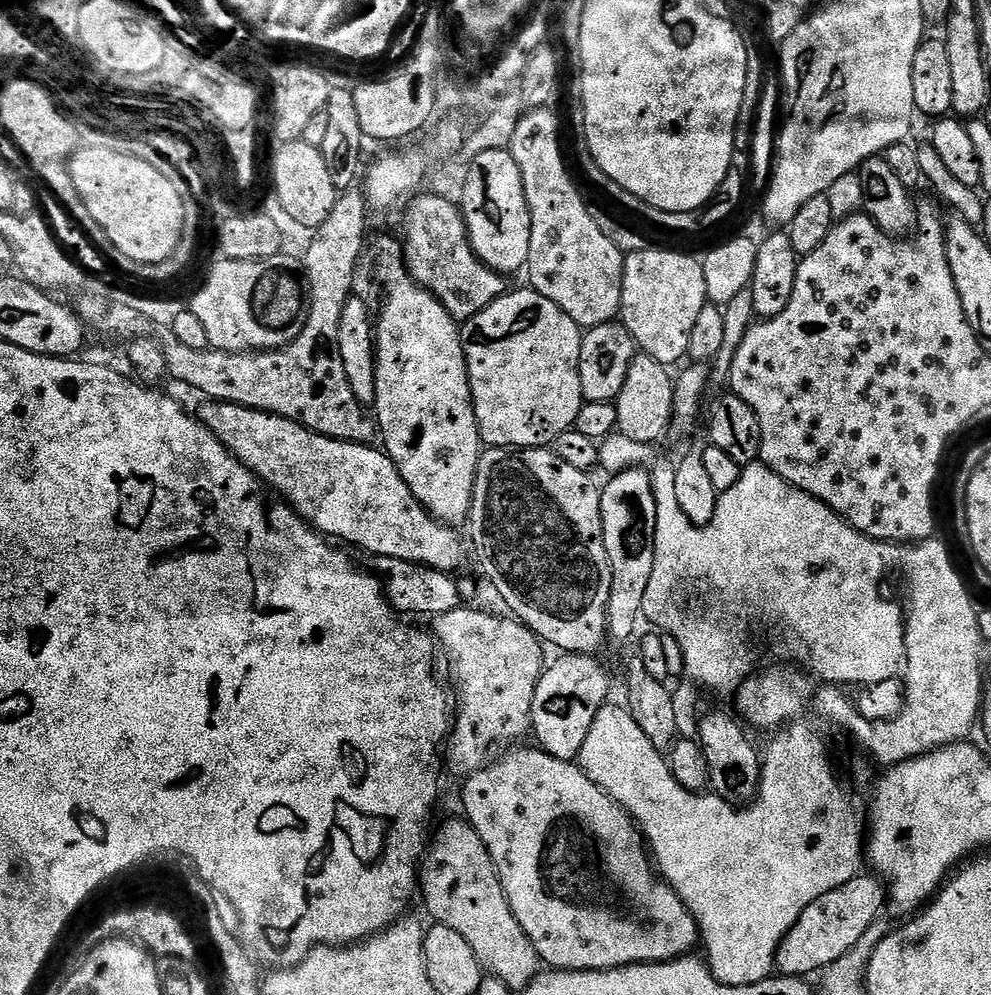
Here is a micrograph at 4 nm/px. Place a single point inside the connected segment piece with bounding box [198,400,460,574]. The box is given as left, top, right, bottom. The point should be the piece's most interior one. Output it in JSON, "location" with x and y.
{"location":[353,491]}

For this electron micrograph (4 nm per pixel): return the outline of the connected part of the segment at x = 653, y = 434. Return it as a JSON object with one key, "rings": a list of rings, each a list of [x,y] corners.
{"rings":[[[638,354],[630,362],[626,382],[614,401],[618,410],[616,423],[619,435],[630,438],[633,442],[655,445],[673,427],[672,411],[674,410],[674,376],[665,365],[654,358]]]}

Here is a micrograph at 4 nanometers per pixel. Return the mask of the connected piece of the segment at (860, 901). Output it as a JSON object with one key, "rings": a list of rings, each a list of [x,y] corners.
{"rings":[[[875,875],[872,876],[856,876],[838,890],[822,894],[818,902],[812,902],[802,912],[796,925],[789,930],[780,949],[776,951],[779,975],[808,978],[811,977],[811,972],[823,973],[834,962],[838,962],[838,958],[842,958],[846,950],[854,950],[854,946],[858,946],[862,934],[866,934],[866,930],[870,930],[870,926],[881,919],[880,911],[884,904],[886,908],[885,889],[881,881]]]}

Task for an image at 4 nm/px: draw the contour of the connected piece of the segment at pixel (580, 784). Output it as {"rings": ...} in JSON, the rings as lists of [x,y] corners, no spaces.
{"rings":[[[516,746],[511,750],[505,751],[503,754],[496,757],[492,763],[487,764],[481,772],[475,772],[474,775],[467,777],[463,781],[464,784],[464,812],[469,824],[472,825],[473,830],[478,834],[478,838],[482,838],[482,842],[486,846],[486,850],[490,850],[490,858],[494,862],[496,872],[500,875],[502,882],[502,890],[506,894],[506,898],[510,902],[510,910],[514,914],[514,918],[518,918],[518,926],[522,926],[522,930],[526,930],[526,934],[530,938],[530,942],[534,946],[534,950],[540,955],[541,961],[549,969],[558,972],[597,972],[598,970],[610,970],[611,968],[624,968],[628,964],[660,964],[663,960],[677,960],[679,956],[689,955],[693,951],[692,948],[697,943],[701,943],[702,937],[700,935],[700,927],[696,925],[696,918],[692,911],[688,909],[682,902],[682,898],[678,898],[678,894],[668,885],[667,880],[663,879],[654,867],[653,857],[650,855],[649,849],[646,847],[646,841],[632,815],[622,807],[618,802],[614,802],[614,798],[610,798],[610,794],[606,794],[606,790],[602,790],[594,782],[590,782],[587,774],[581,770],[579,763],[570,760],[559,760],[550,754],[546,754],[539,747],[531,746],[532,748],[520,748],[524,746]]]}

